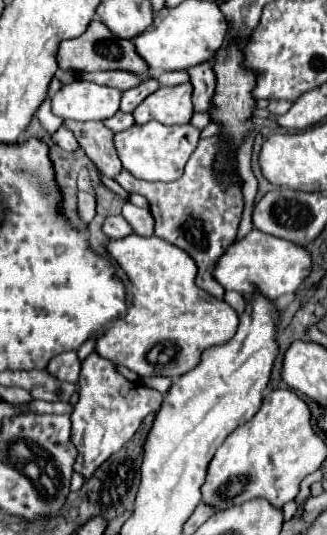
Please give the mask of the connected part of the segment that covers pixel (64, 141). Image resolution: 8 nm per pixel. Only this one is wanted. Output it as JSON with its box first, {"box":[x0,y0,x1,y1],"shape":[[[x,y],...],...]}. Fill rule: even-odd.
{"box":[53,127,79,151],"shape":[[[61,127],[55,135],[53,135],[53,141],[61,147],[61,149],[65,149],[65,151],[77,151],[79,149],[79,143],[75,141],[75,137],[73,137],[73,133],[71,131],[67,131],[65,127]]]}

